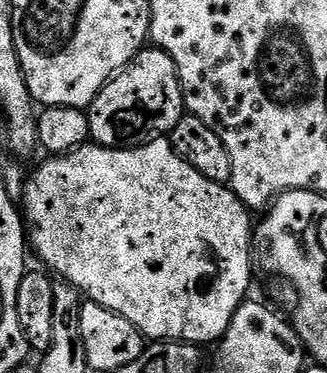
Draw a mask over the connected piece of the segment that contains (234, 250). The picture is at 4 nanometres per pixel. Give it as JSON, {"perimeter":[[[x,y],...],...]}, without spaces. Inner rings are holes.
{"perimeter":[[[167,136],[152,137],[150,140],[134,148],[116,148],[114,146],[88,144],[86,146],[80,146],[77,150],[72,150],[71,153],[66,156],[51,156],[46,160],[48,162],[41,163],[32,174],[29,174],[23,187],[23,197],[21,199],[21,213],[25,219],[25,230],[29,235],[29,246],[33,251],[34,257],[36,254],[36,256],[44,262],[42,265],[46,267],[48,271],[54,272],[60,279],[62,279],[62,281],[73,284],[79,289],[80,295],[82,295],[86,301],[96,302],[105,308],[109,308],[113,312],[117,312],[121,316],[125,316],[125,320],[129,320],[129,324],[133,324],[139,329],[139,331],[141,331],[144,339],[170,340],[172,342],[185,342],[188,344],[204,344],[203,342],[212,342],[212,344],[218,343],[223,335],[227,333],[227,329],[233,320],[233,316],[237,312],[237,308],[242,306],[245,299],[248,297],[247,289],[251,286],[251,266],[253,267],[253,214],[252,211],[248,210],[245,203],[239,199],[231,189],[224,185],[224,183],[211,182],[208,178],[203,178],[201,172],[197,172],[197,168],[193,168],[189,165],[188,162],[186,162],[185,159],[183,159],[183,157],[171,147],[170,137]]]}

